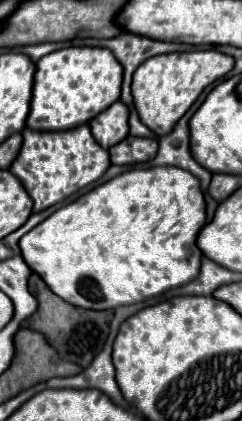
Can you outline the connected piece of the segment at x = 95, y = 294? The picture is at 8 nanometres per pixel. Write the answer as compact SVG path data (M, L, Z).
M156 166L150 170L134 168L58 208L20 238L20 250L28 266L42 276L54 294L80 308L108 310L142 302L196 278L202 260L196 236L204 222L206 202L196 176L178 166Z

